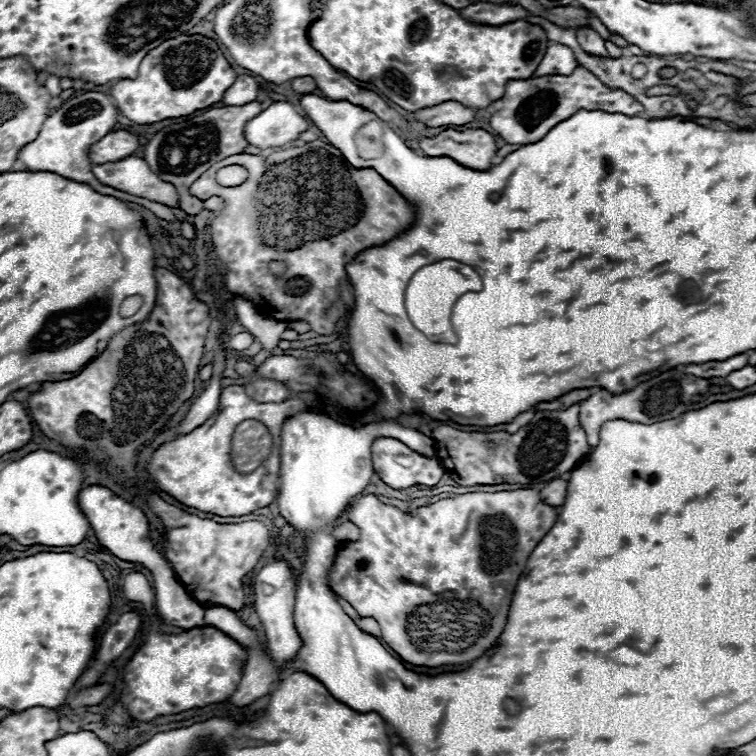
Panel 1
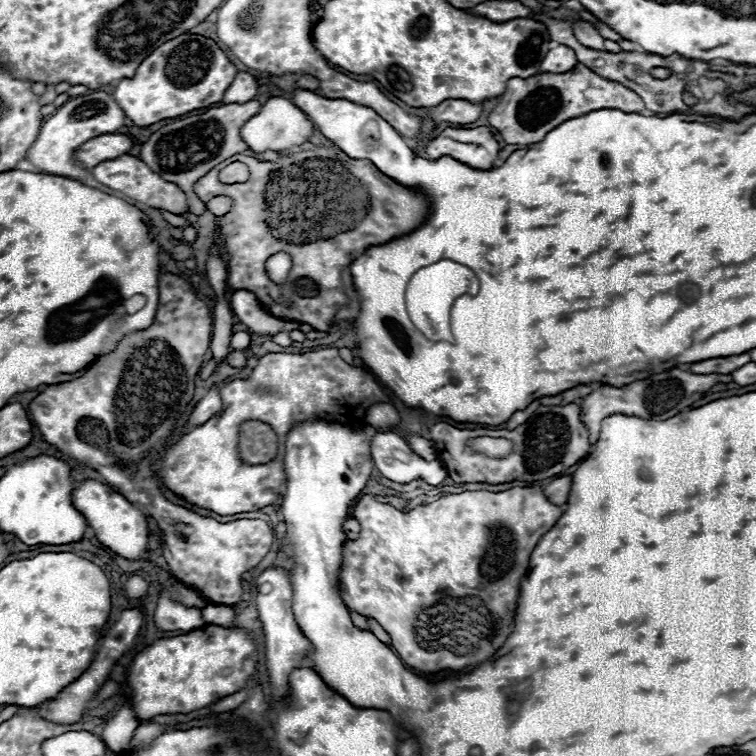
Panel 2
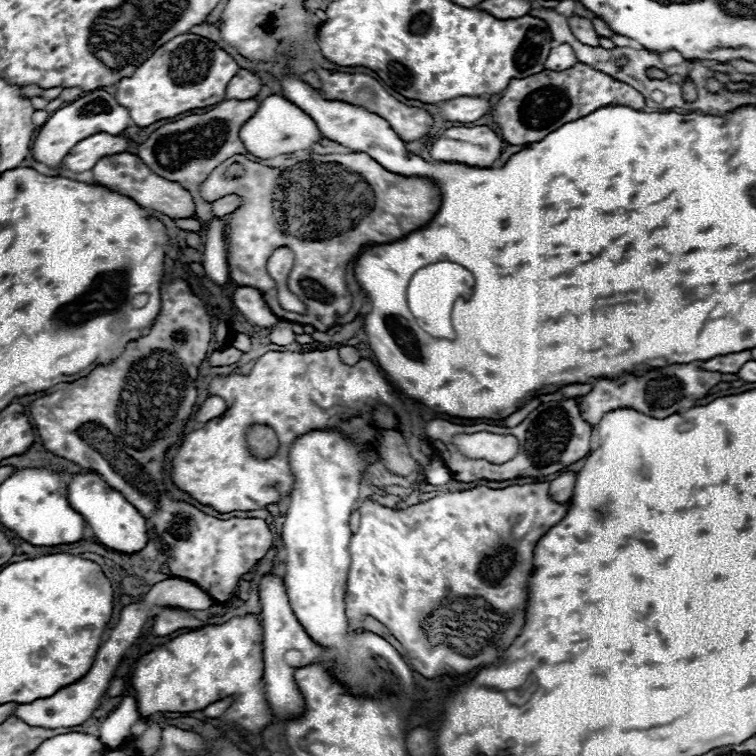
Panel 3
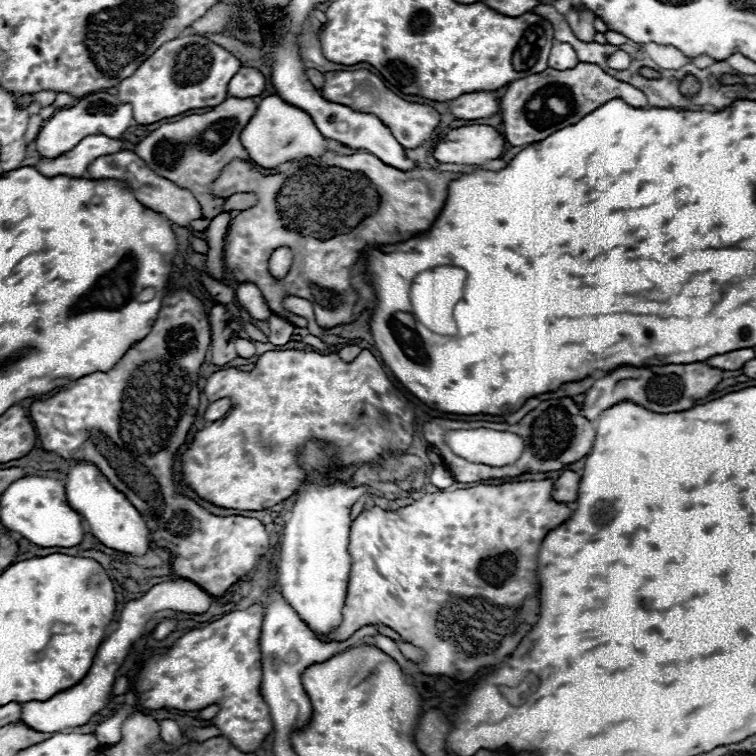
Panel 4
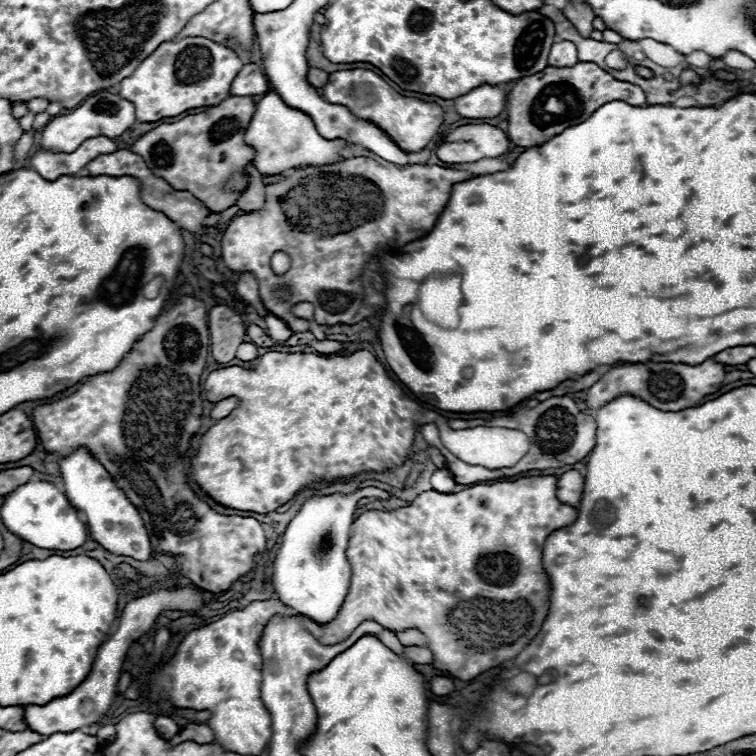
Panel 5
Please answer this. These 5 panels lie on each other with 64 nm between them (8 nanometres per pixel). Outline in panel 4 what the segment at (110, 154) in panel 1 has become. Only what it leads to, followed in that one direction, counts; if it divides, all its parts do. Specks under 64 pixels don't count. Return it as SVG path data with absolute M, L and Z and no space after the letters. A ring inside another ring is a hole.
M92 134L92 136L86 136L70 152L58 156L56 160L44 160L42 158L36 164L36 168L38 168L40 174L44 174L48 178L54 178L54 176L60 176L60 174L80 178L96 158L106 156L106 154L114 154L114 152L120 152L120 150L122 150L120 140L104 136L104 134Z

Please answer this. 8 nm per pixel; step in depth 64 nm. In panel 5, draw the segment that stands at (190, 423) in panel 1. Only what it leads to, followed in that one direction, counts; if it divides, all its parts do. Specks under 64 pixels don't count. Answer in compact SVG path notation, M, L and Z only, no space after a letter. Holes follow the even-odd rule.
M224 398L224 400L220 400L220 402L214 404L214 408L212 408L212 412L210 412L210 418L220 420L220 418L228 416L236 406L238 406L238 400L236 400L236 398Z

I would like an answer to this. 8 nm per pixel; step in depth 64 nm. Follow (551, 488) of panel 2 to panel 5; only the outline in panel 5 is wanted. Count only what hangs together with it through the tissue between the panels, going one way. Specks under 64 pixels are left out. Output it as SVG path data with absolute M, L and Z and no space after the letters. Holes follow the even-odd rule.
M568 470L558 480L556 498L564 504L578 506L582 498L582 488L584 488L584 476L578 470Z

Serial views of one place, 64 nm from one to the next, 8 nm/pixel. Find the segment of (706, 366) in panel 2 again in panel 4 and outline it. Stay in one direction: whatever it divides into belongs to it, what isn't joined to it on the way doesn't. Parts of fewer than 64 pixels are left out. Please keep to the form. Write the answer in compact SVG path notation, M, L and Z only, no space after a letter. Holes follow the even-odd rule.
M742 348L742 350L732 350L726 354L718 354L708 358L708 366L720 368L720 370L740 370L748 360L752 360L754 350L752 348Z

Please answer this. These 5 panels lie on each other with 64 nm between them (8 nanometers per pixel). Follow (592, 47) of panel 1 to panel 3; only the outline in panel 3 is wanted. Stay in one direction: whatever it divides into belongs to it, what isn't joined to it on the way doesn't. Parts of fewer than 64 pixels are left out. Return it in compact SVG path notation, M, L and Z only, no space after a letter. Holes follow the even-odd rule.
M572 16L572 18L568 18L568 24L570 24L570 28L572 28L572 34L574 34L582 44L600 44L600 36L596 34L590 18Z

